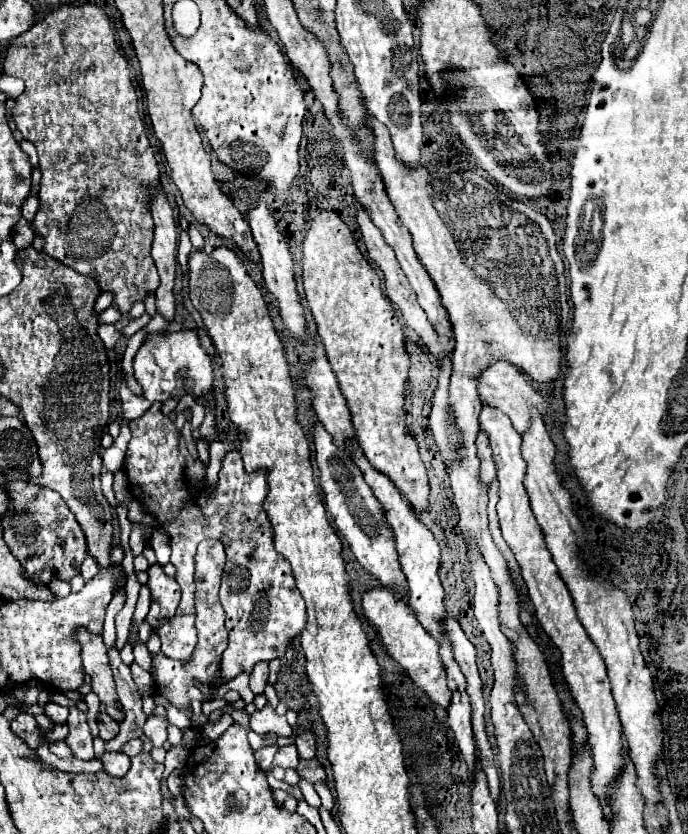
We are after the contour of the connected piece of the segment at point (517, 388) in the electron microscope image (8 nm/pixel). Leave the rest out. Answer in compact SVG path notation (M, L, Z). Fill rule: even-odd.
M496 362L494 366L490 366L488 370L482 372L482 376L478 380L478 394L480 394L482 402L499 408L507 414L512 425L520 434L526 432L526 428L530 428L530 410L538 408L538 412L542 412L542 416L548 410L546 396L542 396L538 390L534 390L532 382L526 380L526 376L514 364L508 364L508 362Z

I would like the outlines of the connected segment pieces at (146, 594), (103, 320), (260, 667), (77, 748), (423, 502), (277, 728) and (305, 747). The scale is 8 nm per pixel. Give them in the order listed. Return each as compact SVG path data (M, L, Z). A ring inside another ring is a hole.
M142 586L140 598L138 598L138 604L136 604L136 612L134 612L134 618L132 618L132 630L140 628L140 624L144 622L144 618L148 614L148 608L150 608L150 590L146 586Z
M112 304L100 314L100 324L116 324L120 320L120 316L122 316L122 312L118 312L118 308L114 308L114 304Z
M258 662L254 666L254 672L250 674L250 688L254 694L262 694L268 680L268 662Z
M70 706L70 716L68 716L68 736L66 742L72 748L72 753L76 758L82 760L92 760L94 758L93 737L86 714L80 712L76 706Z
M322 210L312 220L312 226L304 236L302 264L304 264L304 272L302 272L304 294L314 314L314 320L318 324L318 336L322 338L322 344L326 348L326 356L336 374L340 392L346 398L346 404L352 412L354 430L358 432L358 444L364 456L368 458L372 468L380 470L396 484L400 494L410 502L412 510L416 512L428 510L428 494L430 494L428 474L422 464L418 444L412 438L412 434L406 432L406 422L404 422L404 414L406 414L404 386L408 382L408 372L410 372L410 354L406 350L404 332L398 322L396 310L382 292L380 276L358 250L350 228L338 218L336 212L330 212L330 210Z
M268 702L264 708L256 710L256 712L250 716L250 726L252 726L252 730L258 732L260 736L266 734L266 730L272 732L272 734L276 734L276 736L292 736L292 726L286 722L284 716L278 716L278 714L274 712L274 708L270 706L270 702Z
M306 732L306 740L296 740L296 748L300 758L314 758L316 754L316 736L312 732Z

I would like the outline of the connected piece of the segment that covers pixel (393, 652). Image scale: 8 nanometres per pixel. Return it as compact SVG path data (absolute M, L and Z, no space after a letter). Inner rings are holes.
M370 588L362 594L362 612L368 624L378 632L386 654L402 666L408 678L422 688L432 702L440 706L448 706L450 690L446 686L446 672L444 664L438 658L438 642L422 628L422 624L414 618L412 610L406 606L402 598L396 598L394 592L384 588Z

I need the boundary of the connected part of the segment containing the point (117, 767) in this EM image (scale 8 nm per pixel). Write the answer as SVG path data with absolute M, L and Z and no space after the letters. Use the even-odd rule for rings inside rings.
M104 752L100 758L104 764L104 770L112 776L124 776L130 770L130 758L124 752Z

